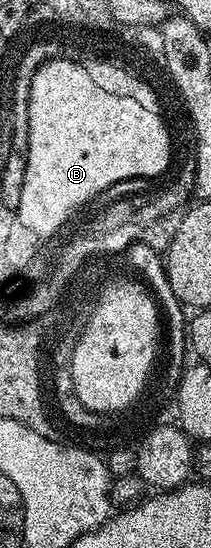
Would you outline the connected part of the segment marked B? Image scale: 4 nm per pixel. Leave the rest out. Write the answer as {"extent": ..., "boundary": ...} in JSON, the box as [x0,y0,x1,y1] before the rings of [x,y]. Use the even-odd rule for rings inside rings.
{"extent":[17,58,169,237],"boundary":[[[72,58],[49,59],[39,65],[31,80],[29,101],[29,148],[23,191],[19,197],[17,217],[38,237],[56,236],[61,226],[88,199],[104,196],[111,185],[128,179],[152,181],[169,167],[169,131],[162,116],[129,97],[107,93],[91,79],[84,65]]]}

